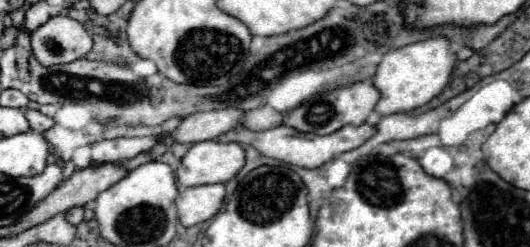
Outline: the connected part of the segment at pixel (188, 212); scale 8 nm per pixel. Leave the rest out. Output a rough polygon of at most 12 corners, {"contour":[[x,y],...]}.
{"contour":[[224,185],[188,187],[176,197],[184,227],[212,219]]}

